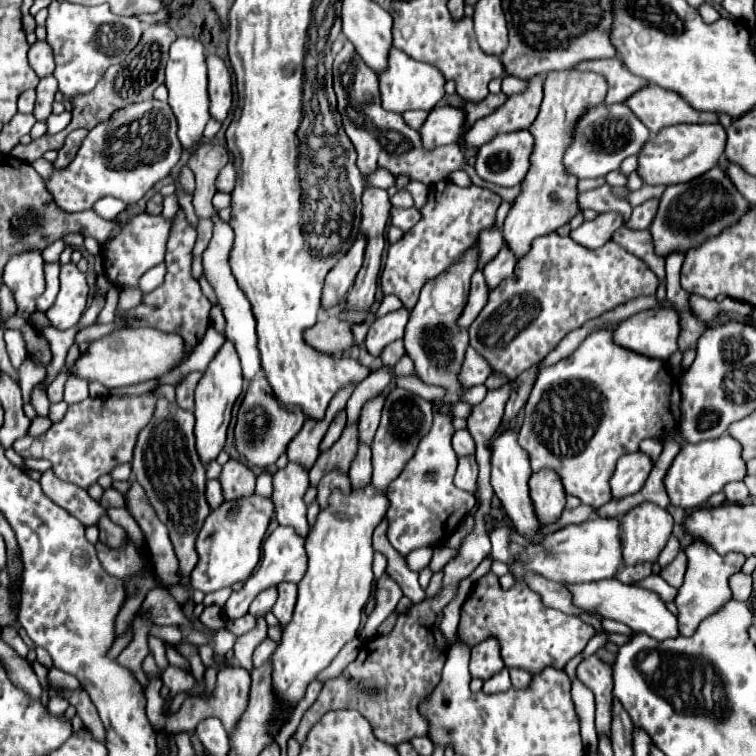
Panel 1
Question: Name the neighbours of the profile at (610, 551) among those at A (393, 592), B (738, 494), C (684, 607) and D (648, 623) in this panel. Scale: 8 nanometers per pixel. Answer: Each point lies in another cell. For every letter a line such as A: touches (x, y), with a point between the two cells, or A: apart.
A: apart
B: apart
C: apart
D: touches (591, 581)

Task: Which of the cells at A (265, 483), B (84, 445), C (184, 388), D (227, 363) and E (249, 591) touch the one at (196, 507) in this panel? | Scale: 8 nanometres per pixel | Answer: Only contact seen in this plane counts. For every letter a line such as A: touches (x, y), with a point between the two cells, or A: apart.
A: apart
B: touches (143, 428)
C: touches (182, 408)
D: touches (194, 439)
E: apart

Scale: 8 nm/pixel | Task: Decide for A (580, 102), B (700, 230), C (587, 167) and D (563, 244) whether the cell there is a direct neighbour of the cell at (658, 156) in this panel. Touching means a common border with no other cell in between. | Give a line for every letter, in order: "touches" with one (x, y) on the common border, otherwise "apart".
A: apart
B: touches (692, 178)
C: touches (644, 144)
D: apart

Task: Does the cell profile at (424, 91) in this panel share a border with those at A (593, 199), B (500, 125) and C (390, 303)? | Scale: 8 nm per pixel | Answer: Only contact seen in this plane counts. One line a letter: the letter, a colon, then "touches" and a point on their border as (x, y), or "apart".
A: apart
B: apart
C: apart

